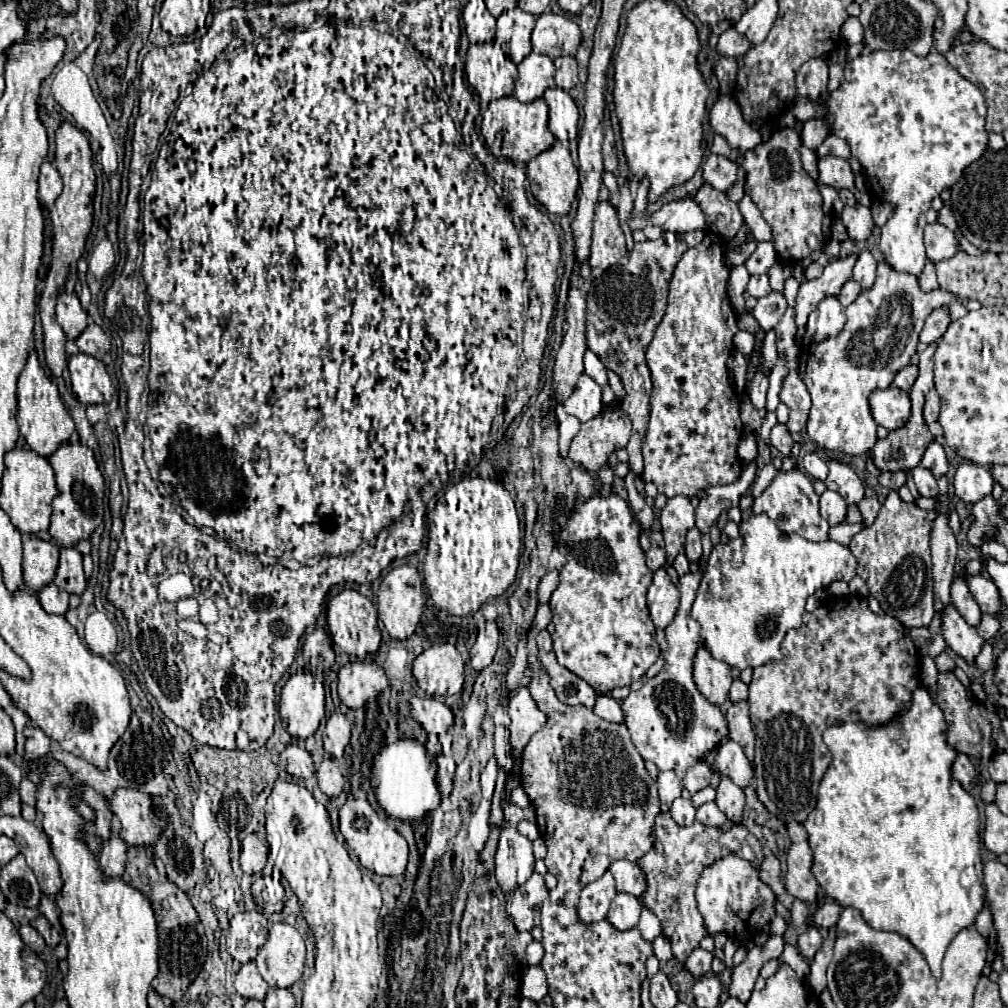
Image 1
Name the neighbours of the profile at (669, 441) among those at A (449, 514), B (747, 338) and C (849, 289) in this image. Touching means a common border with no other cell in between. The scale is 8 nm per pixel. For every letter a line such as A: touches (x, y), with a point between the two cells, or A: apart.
A: apart
B: touches (733, 341)
C: apart

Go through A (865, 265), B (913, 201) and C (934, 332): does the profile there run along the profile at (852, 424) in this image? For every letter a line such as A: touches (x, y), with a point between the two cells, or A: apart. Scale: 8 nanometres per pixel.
A: touches (874, 280)
B: touches (897, 270)
C: touches (930, 314)

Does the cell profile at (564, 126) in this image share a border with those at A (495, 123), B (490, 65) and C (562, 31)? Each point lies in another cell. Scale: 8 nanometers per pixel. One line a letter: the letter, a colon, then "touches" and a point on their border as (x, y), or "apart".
A: touches (548, 118)
B: apart
C: apart

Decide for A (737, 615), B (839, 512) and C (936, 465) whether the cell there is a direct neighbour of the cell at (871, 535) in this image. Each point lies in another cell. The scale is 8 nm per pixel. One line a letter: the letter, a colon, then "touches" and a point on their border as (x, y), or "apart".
A: touches (855, 558)
B: apart
C: apart

